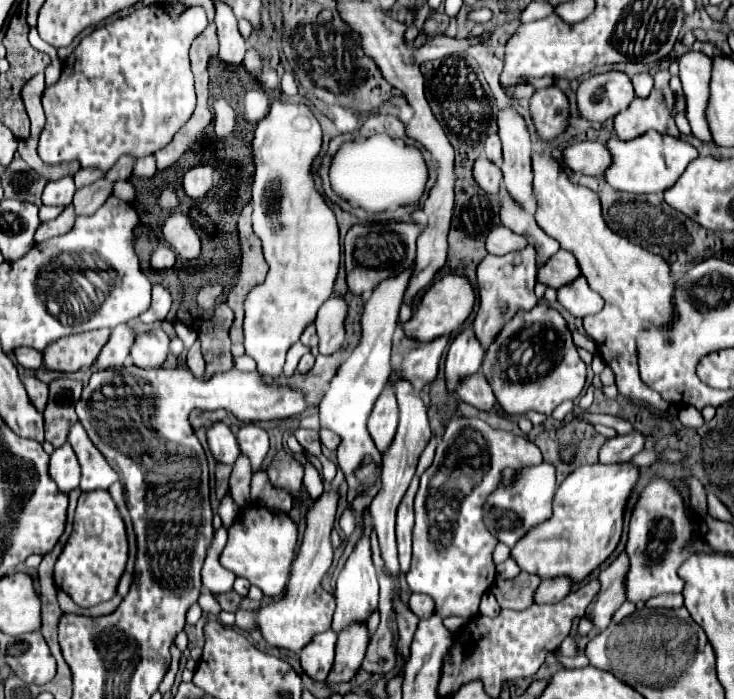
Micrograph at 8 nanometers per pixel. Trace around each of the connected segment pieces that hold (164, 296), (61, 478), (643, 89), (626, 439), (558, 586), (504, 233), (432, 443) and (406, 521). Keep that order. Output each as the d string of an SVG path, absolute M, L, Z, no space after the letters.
M155 284L155 286L153 286L153 300L151 300L151 306L139 316L139 320L145 322L145 324L165 320L169 308L171 308L171 296L169 296L169 292L167 292L163 286Z
M63 444L55 448L55 452L51 454L49 474L57 482L59 490L65 494L69 494L73 488L79 486L79 464L71 444Z
M643 72L643 74L633 76L631 80L633 80L635 96L637 96L637 98L647 98L649 92L651 92L651 88L653 88L653 78L651 78L651 74L645 74L645 72Z
M631 432L625 436L617 436L607 440L603 448L599 450L599 462L601 464L615 464L615 462L629 462L631 456L643 450L647 434L643 432Z
M565 578L557 580L543 580L539 584L539 590L535 590L535 604L555 604L567 596L571 590L571 582Z
M495 226L489 234L487 234L487 240L485 240L485 246L487 246L487 252L489 254L509 254L509 252L515 252L515 250L521 250L527 246L527 240L519 234L515 234L513 230L505 228L505 226Z
M433 434L431 436L431 440L427 442L427 448L421 452L421 456L419 456L419 464L417 464L417 474L421 476L423 474L423 470L427 470L429 468L429 464L433 462L433 454L435 454L435 446L437 446L437 436Z
M413 476L399 508L397 508L397 546L399 546L399 564L401 572L409 570L411 562L411 528L413 528L413 498L419 486L419 476Z

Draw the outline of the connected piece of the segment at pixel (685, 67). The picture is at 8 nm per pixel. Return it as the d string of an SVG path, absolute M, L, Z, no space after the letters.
M687 52L679 58L679 78L683 82L685 94L685 116L689 120L691 132L701 142L709 144L711 130L707 124L707 100L711 98L709 84L711 84L711 58L703 52Z

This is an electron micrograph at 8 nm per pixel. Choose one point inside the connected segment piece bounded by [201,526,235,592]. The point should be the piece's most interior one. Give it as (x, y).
(214, 577)

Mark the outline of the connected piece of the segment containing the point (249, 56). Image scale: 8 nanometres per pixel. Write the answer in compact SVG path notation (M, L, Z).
M255 48L247 51L245 60L243 60L243 66L245 66L247 70L255 70L255 68L263 66L259 52Z

